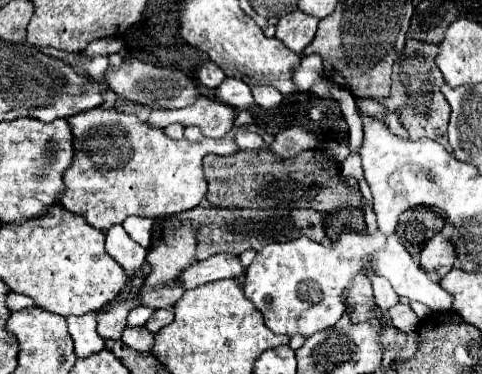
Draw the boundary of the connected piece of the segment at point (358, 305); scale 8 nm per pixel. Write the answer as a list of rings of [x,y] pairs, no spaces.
[[[357,275],[353,285],[343,295],[347,303],[347,313],[353,321],[367,321],[371,317],[383,317],[383,311],[377,307],[371,291],[371,283],[365,275]]]

